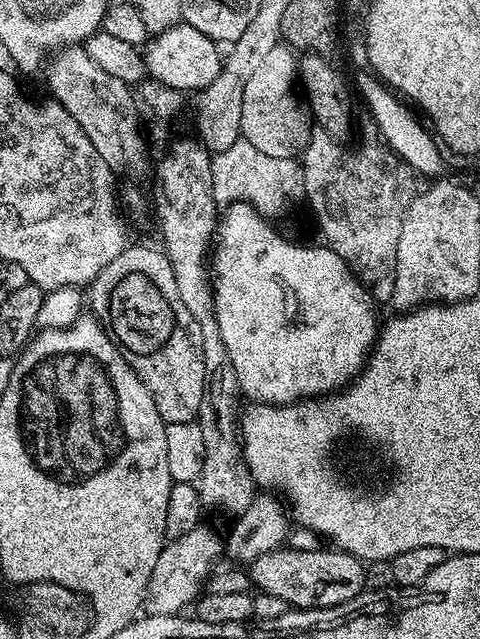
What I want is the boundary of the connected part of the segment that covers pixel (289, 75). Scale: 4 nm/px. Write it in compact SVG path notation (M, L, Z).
M280 43L263 57L243 90L240 136L257 151L278 161L285 161L293 155L298 156L311 138L308 114L292 87L295 84L296 65L296 54L286 44Z

